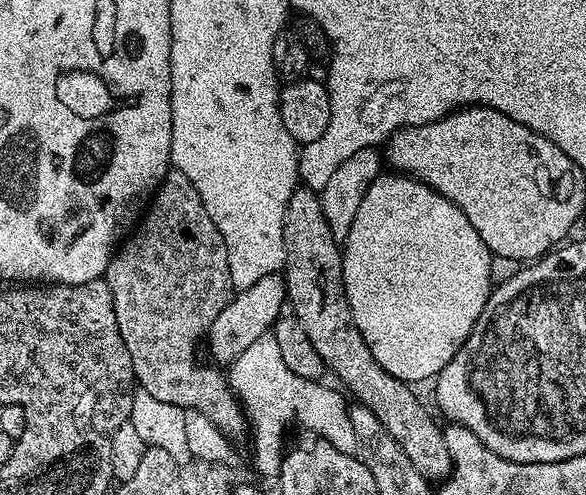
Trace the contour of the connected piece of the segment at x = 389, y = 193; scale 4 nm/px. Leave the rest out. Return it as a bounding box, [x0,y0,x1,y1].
[341,173,492,385]

